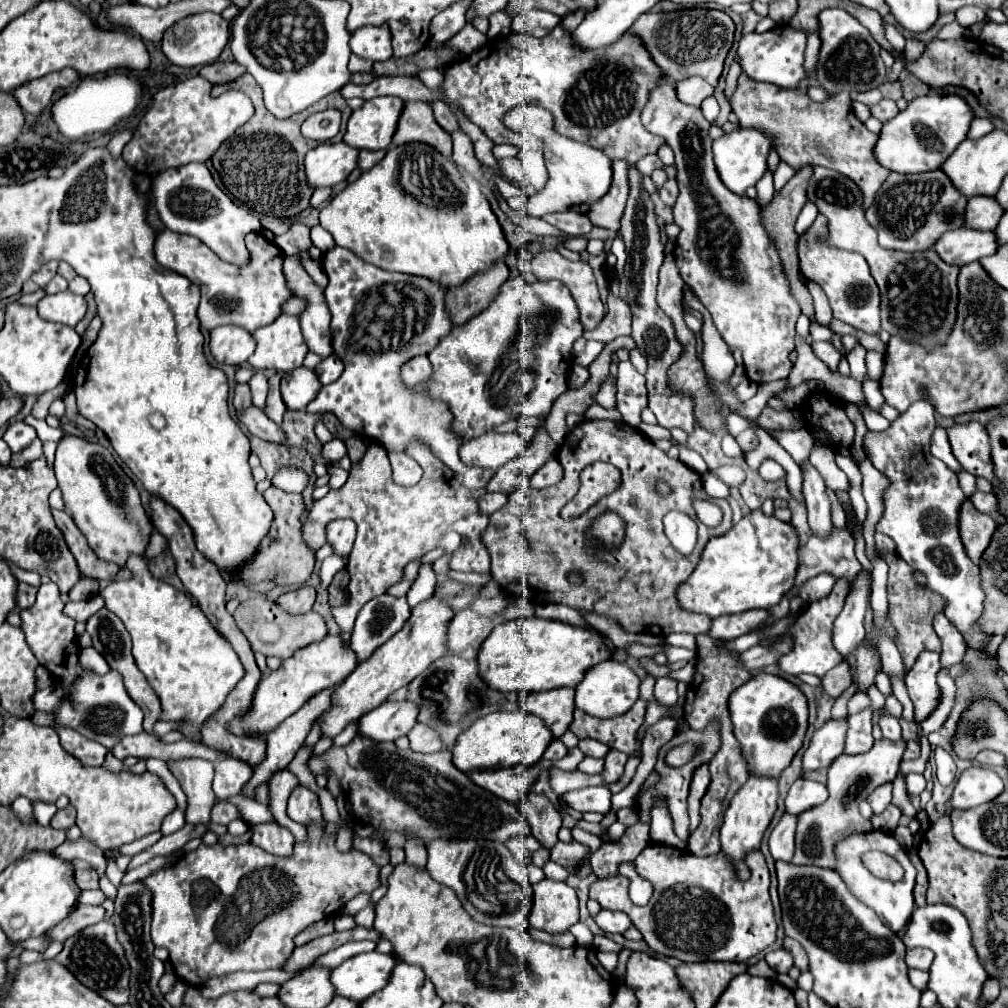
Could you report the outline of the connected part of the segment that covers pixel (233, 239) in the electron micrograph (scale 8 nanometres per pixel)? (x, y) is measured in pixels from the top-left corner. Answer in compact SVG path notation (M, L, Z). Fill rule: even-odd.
M192 162L178 168L168 168L150 178L152 194L156 200L156 212L168 230L200 238L218 256L222 256L222 260L230 264L248 264L250 252L244 244L244 236L248 232L260 232L260 220L250 210L244 210L230 202L230 198L216 186L210 170L204 164Z

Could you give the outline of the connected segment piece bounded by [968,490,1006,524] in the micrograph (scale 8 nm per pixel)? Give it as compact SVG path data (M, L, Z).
M976 490L968 500L974 504L974 508L976 508L978 512L984 512L984 514L992 516L998 524L1006 522L1006 520L1004 520L1002 516L998 516L998 512L996 512L996 502L994 502L994 494L992 494L992 492L980 492L980 490Z

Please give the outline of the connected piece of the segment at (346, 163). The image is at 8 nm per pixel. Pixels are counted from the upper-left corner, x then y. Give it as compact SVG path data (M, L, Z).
M344 142L338 144L320 144L306 154L304 168L308 186L318 190L324 186L336 186L348 178L356 168L358 150L350 148Z

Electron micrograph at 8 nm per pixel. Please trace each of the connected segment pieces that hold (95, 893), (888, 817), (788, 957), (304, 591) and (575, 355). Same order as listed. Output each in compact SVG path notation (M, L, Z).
M82 890L80 904L102 904L104 902L104 892L102 890Z
M890 802L890 806L888 806L882 814L872 816L870 820L872 820L872 826L874 826L876 830L884 830L884 832L888 832L888 834L890 834L890 832L894 832L894 830L896 830L900 816L902 816L900 808L898 808L896 804L892 804L892 802Z
M784 948L780 950L774 950L774 952L768 952L766 954L766 962L772 970L776 970L778 974L786 974L790 968L792 968L792 954Z
M308 586L298 588L296 592L286 592L286 594L278 596L278 600L276 600L276 604L284 612L288 612L292 616L310 612L314 608L314 602L316 602L316 590L314 588L308 588Z
M583 337L575 341L572 348L572 358L580 366L590 366L590 362L604 350L604 342L585 340Z

